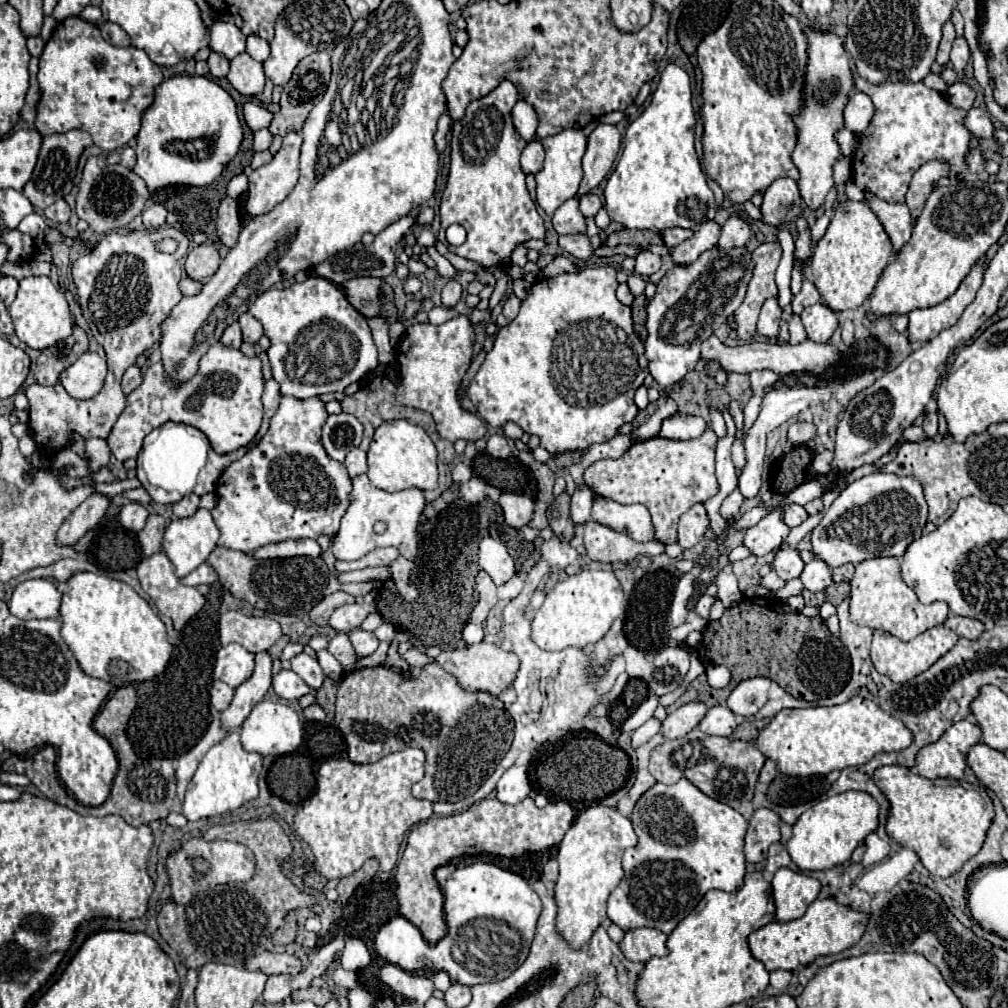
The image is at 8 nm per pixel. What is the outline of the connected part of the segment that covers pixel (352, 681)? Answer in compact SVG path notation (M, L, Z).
M437 662L423 666L417 678L405 678L385 666L359 668L345 674L337 690L335 720L345 736L349 760L357 764L371 764L387 754L399 752L399 742L421 748L427 756L427 770L425 778L417 784L417 788L413 788L413 796L431 802L457 802L473 794L481 782L493 774L503 754L507 754L513 734L513 720L497 696L463 690L459 682L449 680L449 672L445 672Z

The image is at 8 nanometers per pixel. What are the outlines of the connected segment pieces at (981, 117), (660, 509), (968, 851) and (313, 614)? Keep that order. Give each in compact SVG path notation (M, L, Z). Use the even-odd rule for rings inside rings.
M971 108L967 112L967 118L965 118L965 126L979 138L989 138L993 140L993 132L995 132L995 126L991 122L991 116L985 112L985 110L979 110L979 108Z
M707 428L699 438L675 442L651 438L633 444L617 460L599 460L585 470L585 484L599 496L619 504L643 504L651 512L655 536L663 544L677 542L677 522L697 502L707 502L719 492L715 478L715 444L717 436Z
M883 766L875 772L873 780L891 802L891 814L889 814L887 826L885 826L887 834L897 844L911 848L919 856L921 864L931 874L941 876L941 878L949 878L951 874L955 874L955 870L961 870L961 866L983 848L983 842L987 838L987 830L991 828L991 822L995 818L993 802L983 786L977 788L965 780L959 782L959 780L949 780L949 778L927 780L927 778L919 776L917 772L903 768L903 766Z
M335 592L331 596L325 596L317 606L311 608L309 618L317 626L327 626L329 624L329 616L333 614L333 610L343 606L343 604L347 604L347 602L351 602L351 596L347 592Z

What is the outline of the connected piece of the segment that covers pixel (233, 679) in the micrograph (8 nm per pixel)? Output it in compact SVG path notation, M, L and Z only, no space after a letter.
M229 644L217 652L217 662L213 670L213 678L229 684L231 688L241 686L247 678L251 678L255 668L253 654L247 652L239 644Z

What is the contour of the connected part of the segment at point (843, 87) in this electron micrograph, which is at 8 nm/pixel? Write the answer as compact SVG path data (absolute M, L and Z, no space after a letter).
M805 28L809 40L809 62L807 62L807 102L803 104L801 118L797 118L797 146L791 154L793 164L799 168L799 190L801 198L811 210L819 210L825 204L827 192L833 188L833 162L841 156L835 142L835 134L843 128L843 108L851 90L851 62L843 50L843 42L831 32L811 32Z

